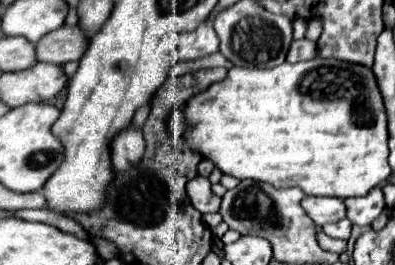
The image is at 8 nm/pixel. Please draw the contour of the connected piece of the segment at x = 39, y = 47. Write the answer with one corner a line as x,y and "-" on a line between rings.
62,26
36,44
36,54
40,62
66,64
70,60
80,60
88,48
84,30
76,26

